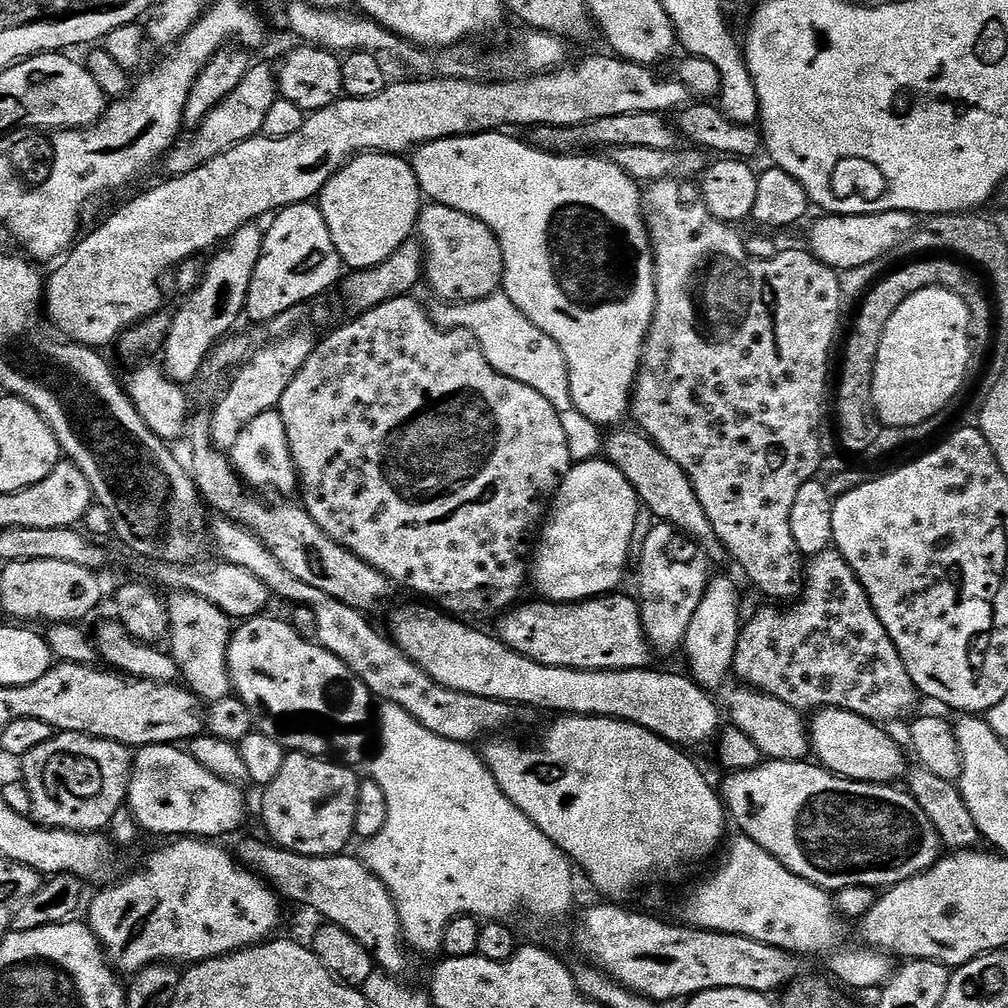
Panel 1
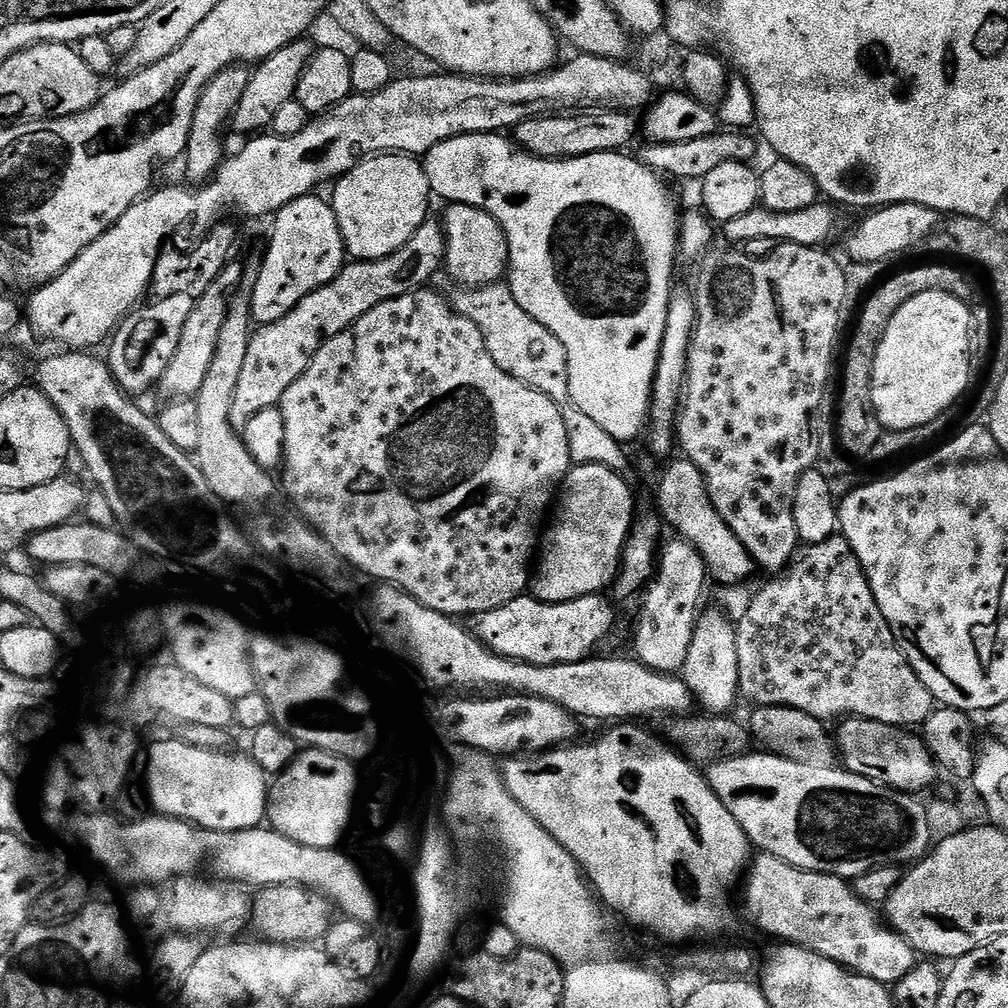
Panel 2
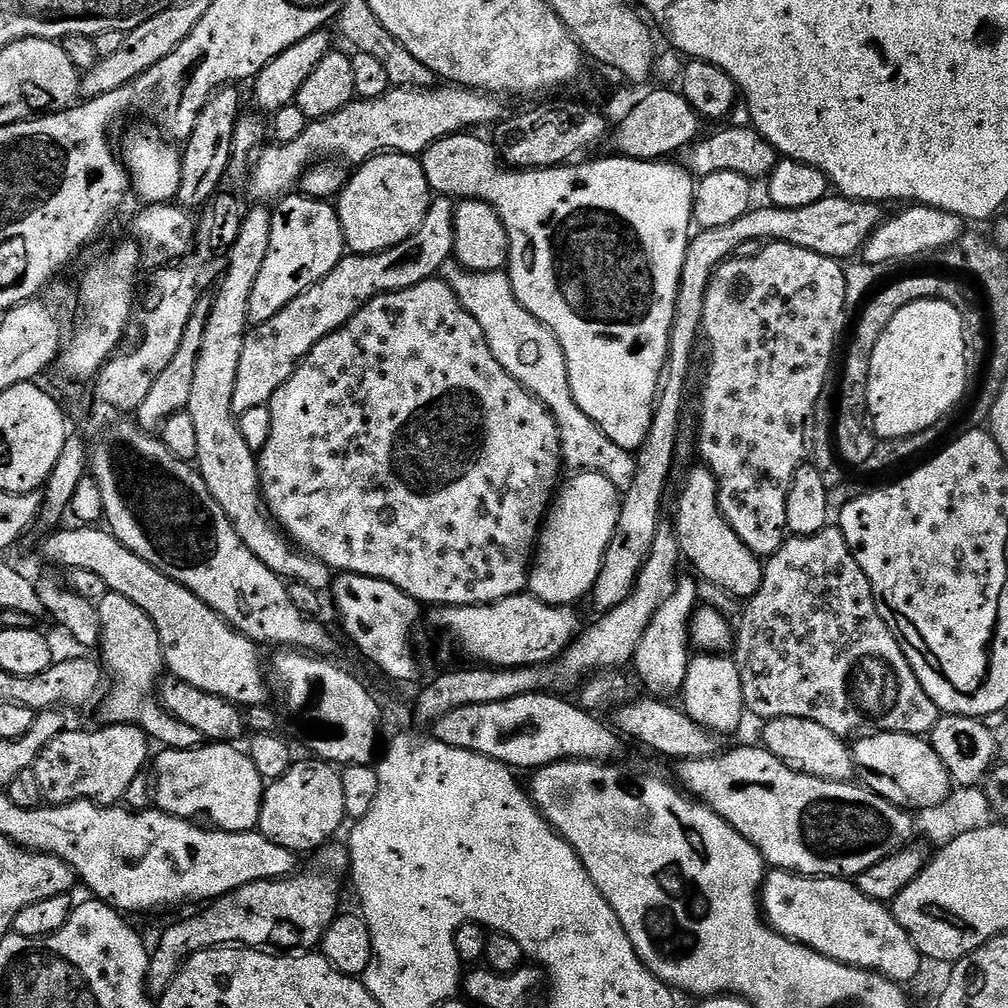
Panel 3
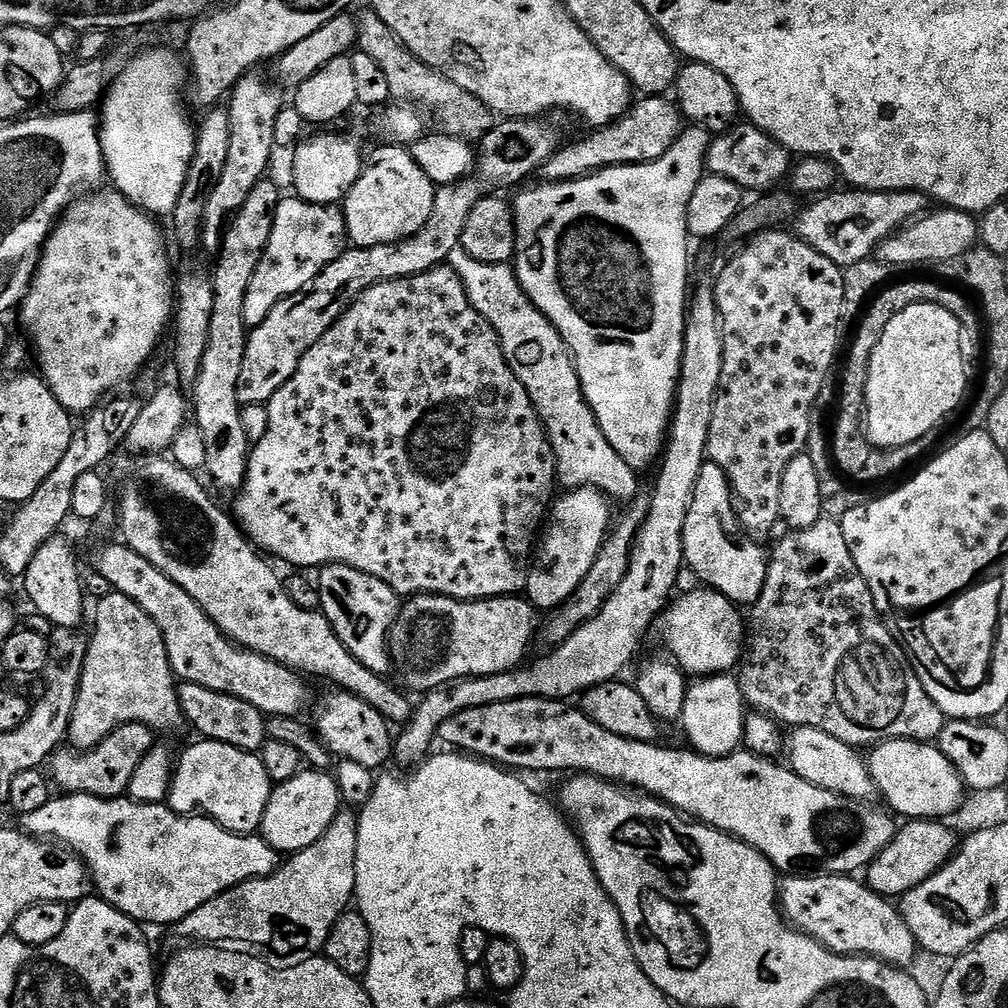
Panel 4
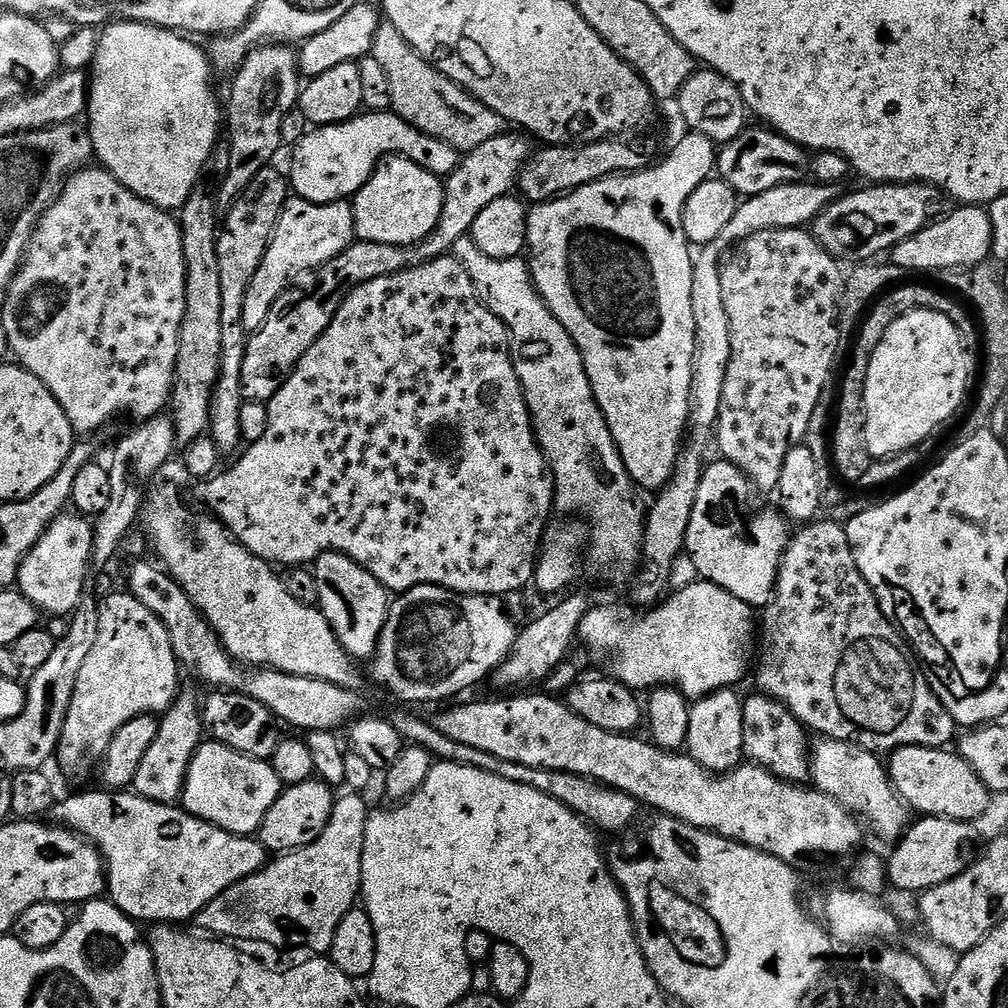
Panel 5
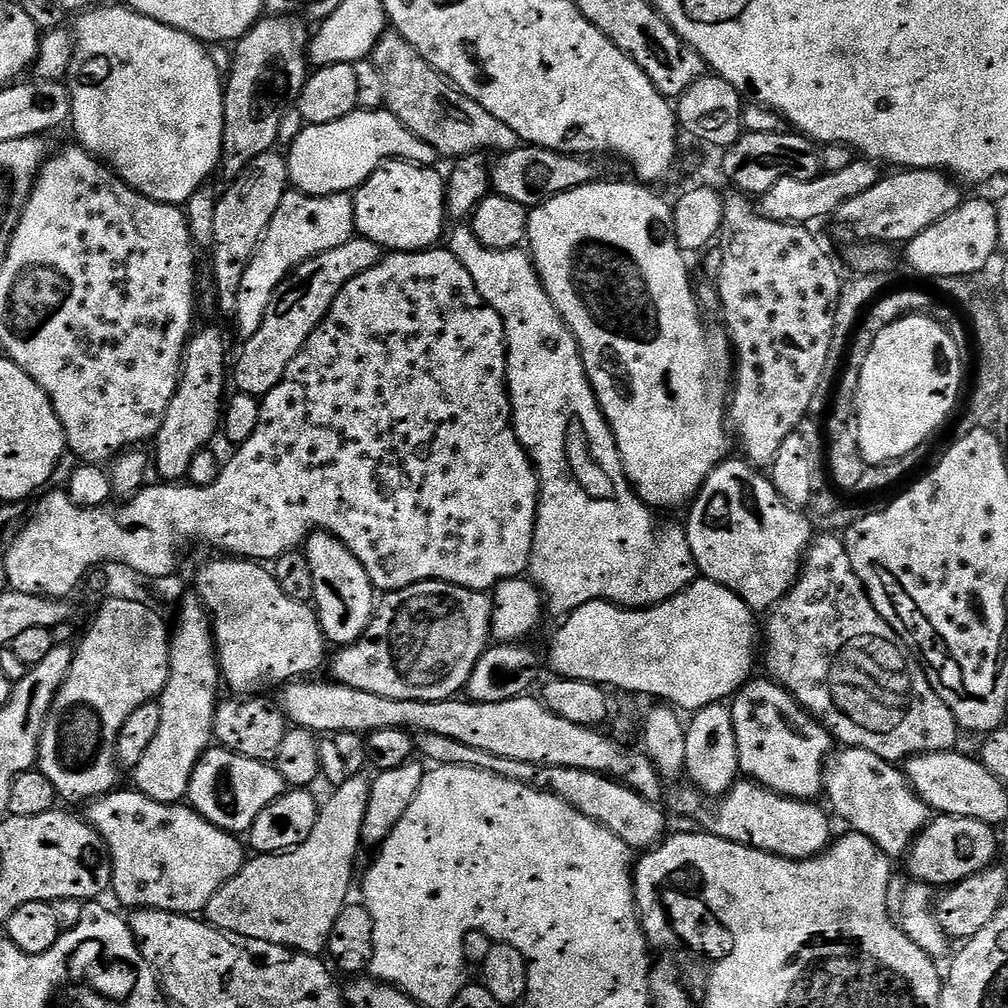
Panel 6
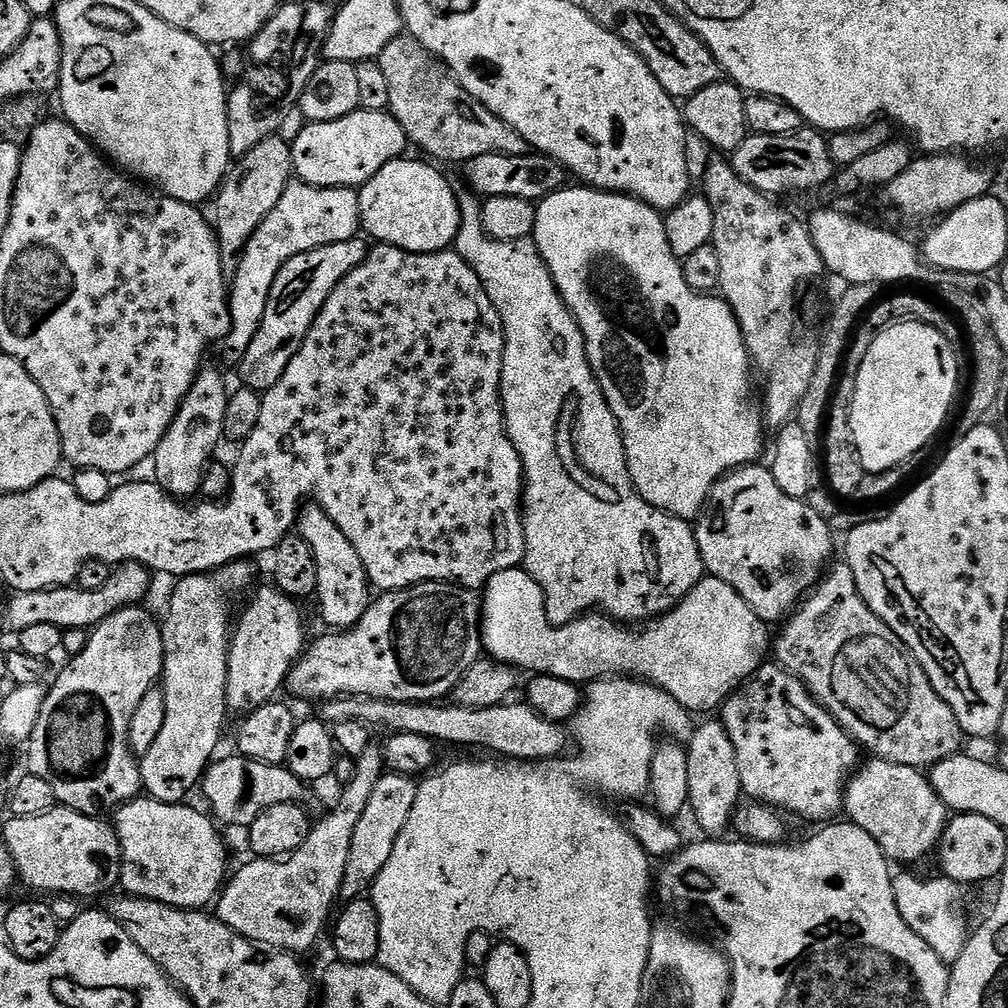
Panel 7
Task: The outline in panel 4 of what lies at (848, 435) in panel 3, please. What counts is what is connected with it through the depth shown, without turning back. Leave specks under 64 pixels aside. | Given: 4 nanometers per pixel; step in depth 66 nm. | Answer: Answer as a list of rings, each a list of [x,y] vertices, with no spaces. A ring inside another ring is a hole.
[[[904,280],[901,284],[896,283],[889,283],[883,290],[875,293],[874,299],[867,305],[866,311],[859,317],[859,320],[861,319],[860,325],[856,328],[856,337],[853,338],[852,345],[849,348],[847,345],[846,348],[848,361],[845,362],[844,373],[840,376],[840,396],[838,392],[838,403],[834,408],[834,411],[836,410],[836,425],[833,428],[831,425],[830,428],[831,459],[834,461],[835,467],[845,477],[859,477],[860,472],[866,467],[866,461],[870,459],[870,454],[874,451],[874,445],[869,440],[866,431],[866,405],[864,399],[866,398],[870,358],[874,354],[874,346],[878,346],[878,342],[882,338],[882,330],[886,330],[886,326],[890,326],[890,318],[894,318],[894,314],[902,314],[902,310],[906,310],[906,306],[913,303],[942,306],[942,310],[950,310],[950,314],[954,314],[954,318],[958,318],[958,322],[964,327],[962,339],[965,357],[972,358],[972,356],[978,355],[979,352],[981,355],[982,352],[981,329],[979,332],[978,329],[972,328],[975,326],[976,320],[978,324],[978,312],[973,305],[973,309],[968,305],[969,297],[963,291],[957,290],[944,282],[935,284],[932,280]]]

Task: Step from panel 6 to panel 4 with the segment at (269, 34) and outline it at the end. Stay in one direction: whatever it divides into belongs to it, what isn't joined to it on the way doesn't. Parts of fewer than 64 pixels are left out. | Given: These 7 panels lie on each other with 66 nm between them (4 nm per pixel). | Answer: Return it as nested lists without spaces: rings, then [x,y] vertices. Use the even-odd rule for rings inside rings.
[[[249,74],[232,87],[226,100],[228,117],[230,118],[230,154],[226,158],[226,170],[222,170],[222,178],[214,186],[210,194],[210,202],[206,202],[206,211],[232,212],[235,214],[242,202],[250,198],[250,190],[265,179],[268,163],[272,160],[272,152],[277,151],[274,142],[274,122],[278,114],[286,106],[285,93],[275,83],[264,84],[260,74]]]

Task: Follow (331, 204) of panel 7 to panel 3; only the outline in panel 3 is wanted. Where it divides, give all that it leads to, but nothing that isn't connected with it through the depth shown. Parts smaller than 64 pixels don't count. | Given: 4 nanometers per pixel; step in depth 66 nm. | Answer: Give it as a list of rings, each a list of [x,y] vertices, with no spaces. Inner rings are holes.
[[[288,194],[272,208],[270,250],[266,250],[266,262],[262,262],[262,271],[258,273],[258,279],[254,282],[254,290],[250,290],[249,325],[270,322],[270,318],[274,318],[274,314],[278,314],[282,306],[294,302],[298,294],[310,290],[310,286],[326,278],[326,274],[330,274],[330,270],[334,270],[334,266],[338,266],[338,262],[345,256],[346,245],[344,231],[340,225],[340,213],[330,205],[328,200],[313,200],[312,197],[303,194]]]

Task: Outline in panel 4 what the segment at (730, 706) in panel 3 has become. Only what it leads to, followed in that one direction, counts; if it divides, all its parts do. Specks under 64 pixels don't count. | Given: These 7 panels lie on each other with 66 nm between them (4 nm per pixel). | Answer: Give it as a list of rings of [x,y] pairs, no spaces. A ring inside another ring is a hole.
[[[709,674],[693,679],[688,686],[679,723],[684,724],[687,743],[703,756],[722,758],[741,751],[744,743],[746,705],[739,679],[732,674]]]

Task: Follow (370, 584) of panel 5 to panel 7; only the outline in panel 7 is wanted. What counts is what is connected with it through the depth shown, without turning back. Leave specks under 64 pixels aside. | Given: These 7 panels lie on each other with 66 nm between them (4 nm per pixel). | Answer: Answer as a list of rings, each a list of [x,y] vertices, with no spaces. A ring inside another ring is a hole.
[[[308,502],[298,513],[298,535],[305,540],[314,554],[314,566],[318,566],[318,586],[315,599],[320,600],[320,616],[332,630],[353,628],[362,618],[370,603],[368,575],[358,558],[358,550],[350,546],[350,538],[334,526],[334,522],[315,502]]]

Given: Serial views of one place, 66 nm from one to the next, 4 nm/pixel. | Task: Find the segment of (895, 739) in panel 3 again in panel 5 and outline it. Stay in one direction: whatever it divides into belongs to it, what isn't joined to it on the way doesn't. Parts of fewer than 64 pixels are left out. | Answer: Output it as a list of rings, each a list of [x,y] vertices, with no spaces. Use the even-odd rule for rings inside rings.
[[[918,746],[897,748],[886,760],[888,779],[913,813],[920,812],[916,814],[921,817],[945,816],[947,820],[973,822],[987,810],[990,801],[988,787],[959,754],[948,751],[952,750]]]

